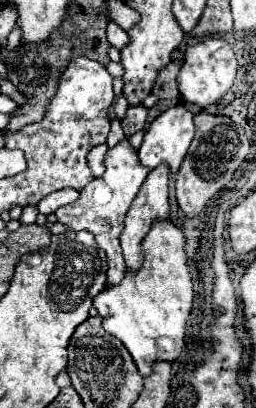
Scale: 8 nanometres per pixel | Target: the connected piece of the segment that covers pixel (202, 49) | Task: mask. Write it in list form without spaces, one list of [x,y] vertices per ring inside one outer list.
[[[207,39],[197,45],[187,47],[177,83],[179,83],[179,91],[185,101],[195,103],[201,109],[205,109],[217,103],[231,89],[235,75],[237,75],[237,59],[235,59],[231,45],[221,39]]]

